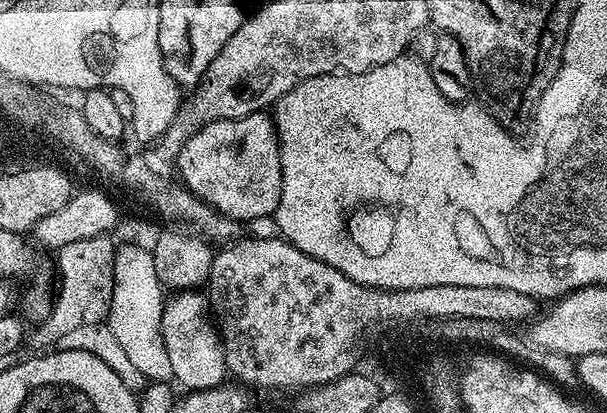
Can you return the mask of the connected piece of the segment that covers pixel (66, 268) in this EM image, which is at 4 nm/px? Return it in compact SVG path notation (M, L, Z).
M105 234L94 236L93 238L66 243L65 246L57 250L57 256L59 256L59 292L56 291L50 315L45 321L40 321L35 326L37 328L32 333L30 331L27 338L30 346L37 349L40 354L52 349L62 335L82 326L102 322L109 315L114 284L114 256L117 249L116 245L112 244L109 239L111 238Z

